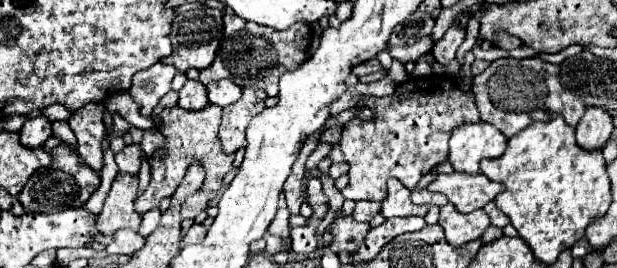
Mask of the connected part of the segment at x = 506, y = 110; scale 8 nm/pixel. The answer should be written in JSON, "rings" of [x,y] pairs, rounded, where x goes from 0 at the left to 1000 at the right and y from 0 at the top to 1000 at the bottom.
{"rings":[[[878,216],[801,224],[781,276],[768,284],[765,343],[771,358],[778,440],[804,470],[820,515],[836,507],[869,448],[891,455],[901,433],[911,433],[917,463],[934,470],[950,410],[950,388],[940,358],[914,336],[908,306],[908,246],[891,239]]]}

